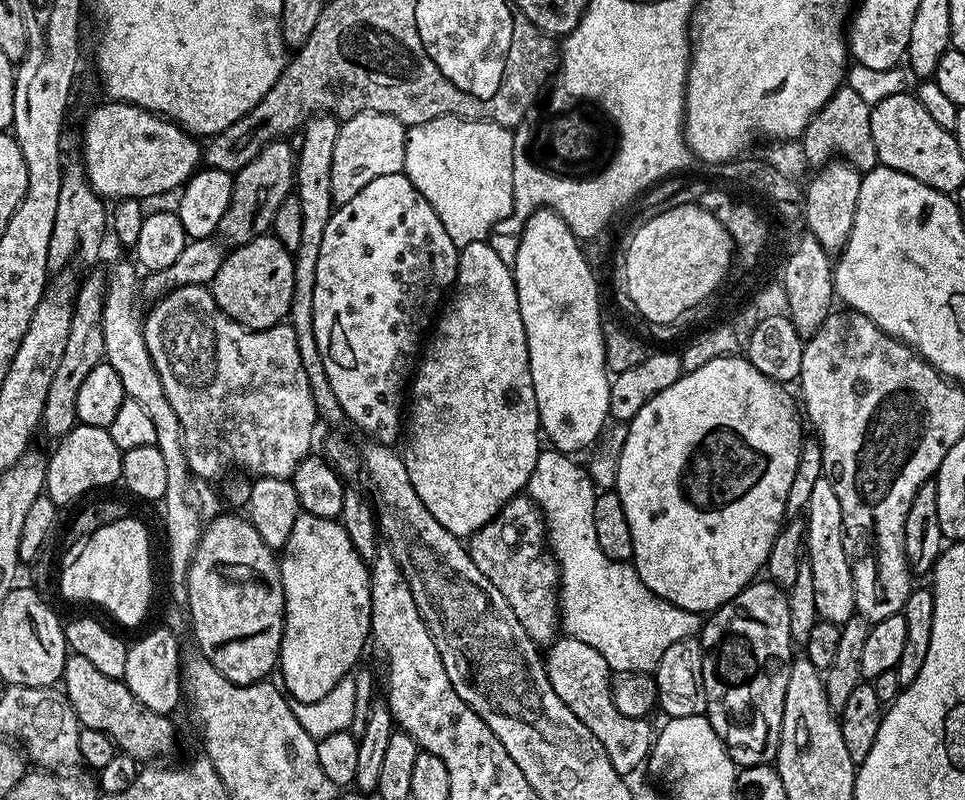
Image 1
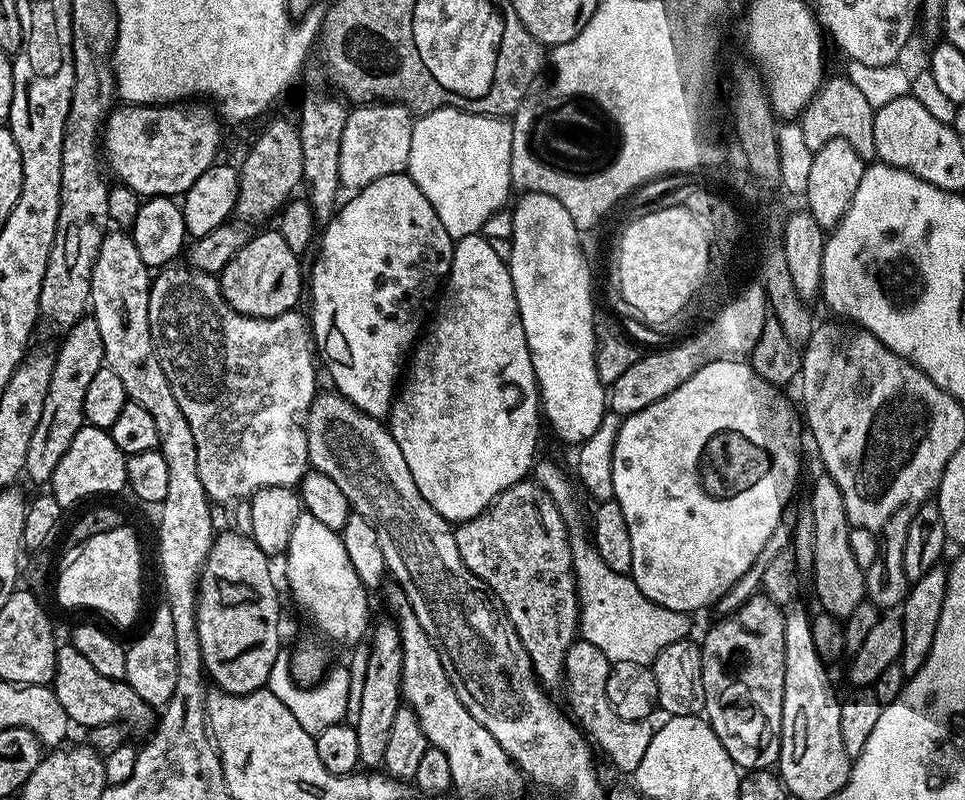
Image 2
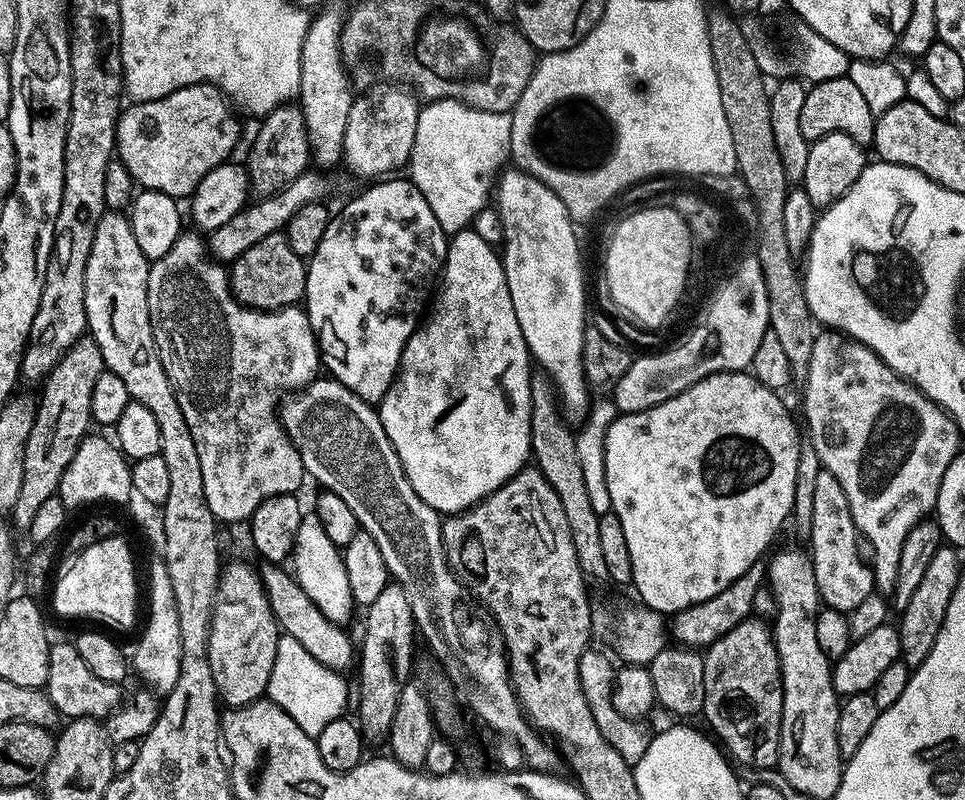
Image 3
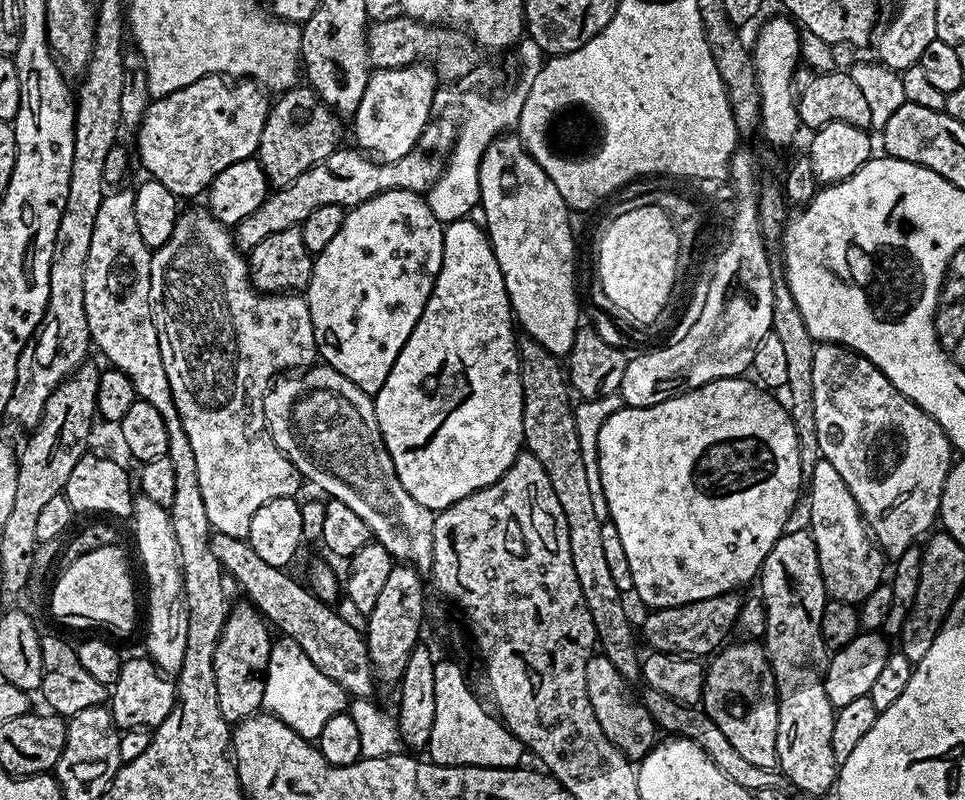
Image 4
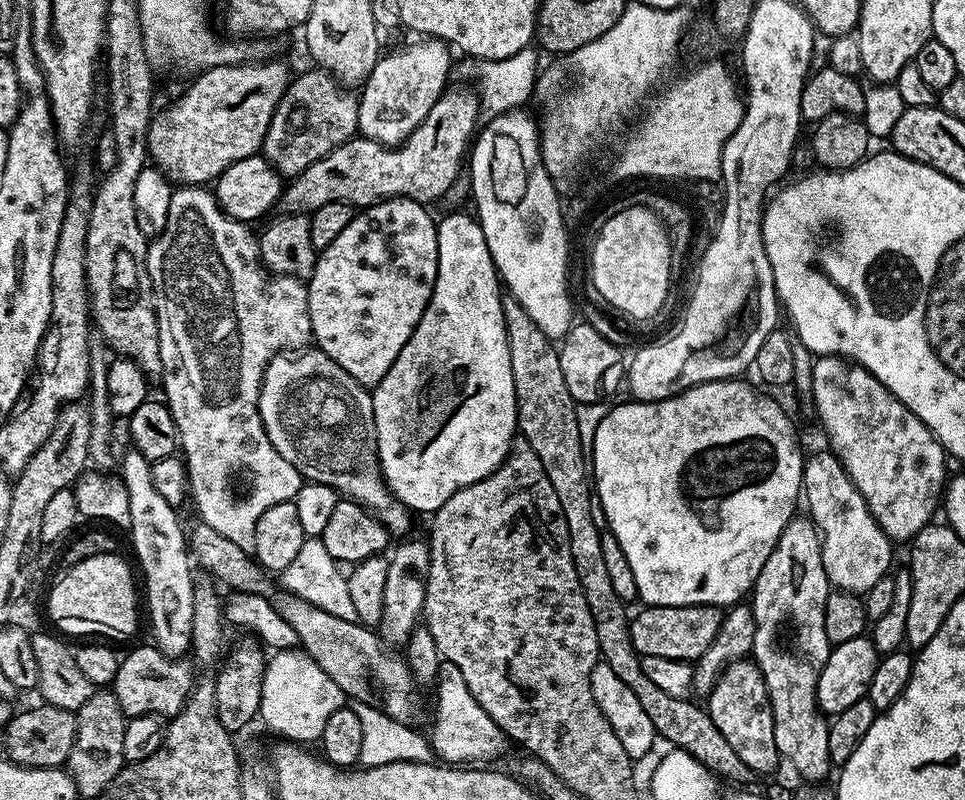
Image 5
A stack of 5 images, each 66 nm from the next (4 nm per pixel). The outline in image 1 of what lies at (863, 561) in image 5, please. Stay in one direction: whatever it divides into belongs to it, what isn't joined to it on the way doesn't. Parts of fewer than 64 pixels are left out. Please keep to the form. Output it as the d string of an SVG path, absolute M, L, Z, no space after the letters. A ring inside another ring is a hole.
M826 478L815 483L810 493L806 507L806 557L811 565L811 577L814 578L814 606L817 607L819 619L835 624L845 624L847 620L857 615L856 592L858 583L852 573L852 564L848 561L848 548L844 545L844 519L842 518L842 505L838 502L838 494L834 494L834 486Z

